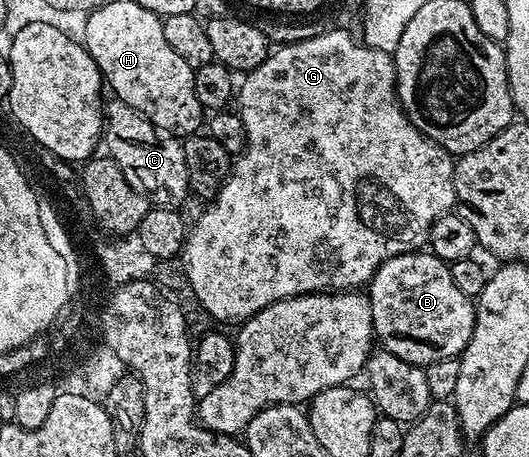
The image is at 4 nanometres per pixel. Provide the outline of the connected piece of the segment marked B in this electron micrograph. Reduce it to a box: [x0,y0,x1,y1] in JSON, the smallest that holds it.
[367,252,477,366]

